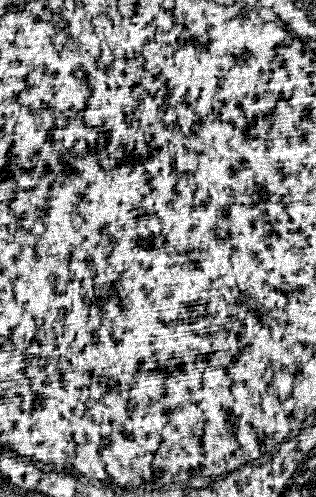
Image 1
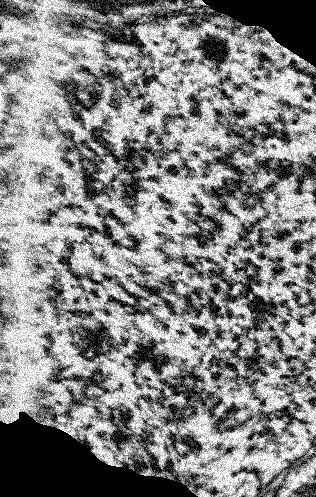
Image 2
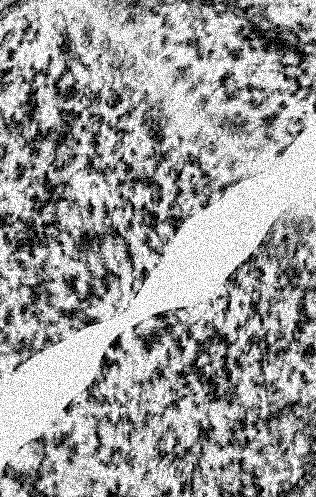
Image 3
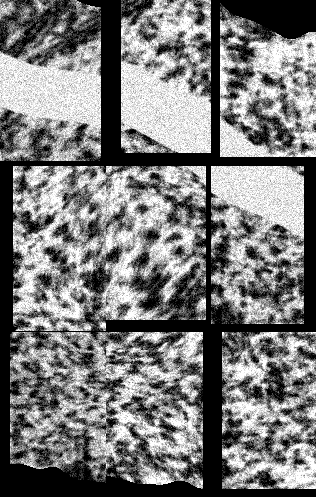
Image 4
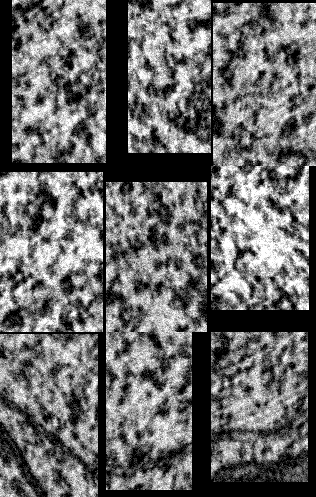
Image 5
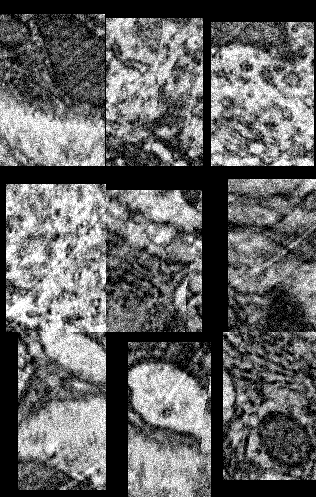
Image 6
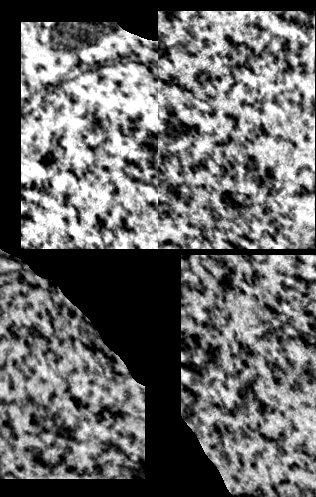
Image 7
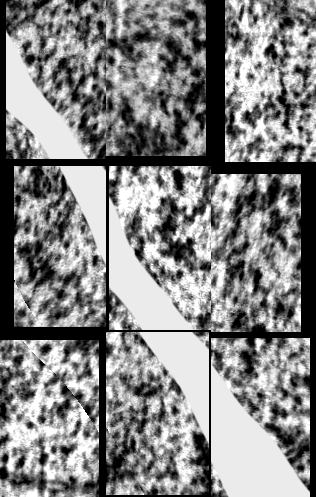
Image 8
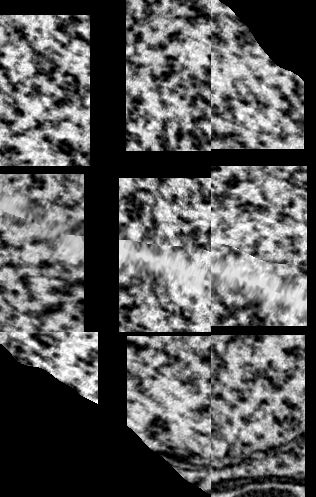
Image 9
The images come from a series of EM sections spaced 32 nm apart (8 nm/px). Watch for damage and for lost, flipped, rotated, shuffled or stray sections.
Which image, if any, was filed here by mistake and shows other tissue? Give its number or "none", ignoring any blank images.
6

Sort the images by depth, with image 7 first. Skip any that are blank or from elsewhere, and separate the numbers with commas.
7, 5, 1, 8, 4, 9, 3, 2

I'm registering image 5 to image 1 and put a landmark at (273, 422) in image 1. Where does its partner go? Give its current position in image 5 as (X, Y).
(29, 396)

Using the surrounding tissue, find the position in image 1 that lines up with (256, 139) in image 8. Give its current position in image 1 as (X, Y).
(209, 145)

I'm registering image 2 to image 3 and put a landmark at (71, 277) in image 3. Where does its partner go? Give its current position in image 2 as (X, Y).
(89, 295)

